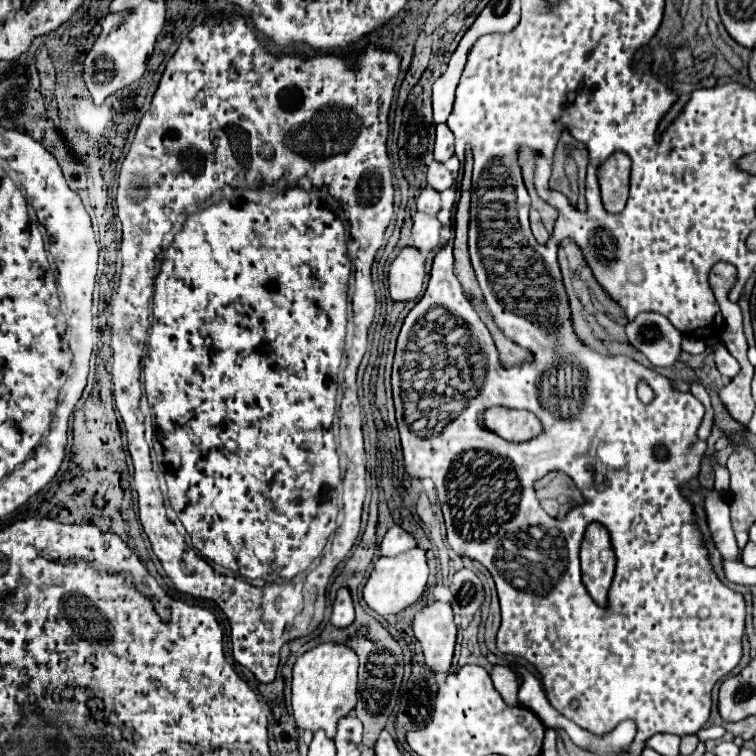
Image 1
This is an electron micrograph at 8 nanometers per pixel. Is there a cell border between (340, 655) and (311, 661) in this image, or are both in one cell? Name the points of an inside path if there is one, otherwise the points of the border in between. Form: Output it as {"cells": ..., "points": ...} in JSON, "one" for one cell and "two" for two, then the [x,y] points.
{"cells":"one","points":[[326,660]]}

